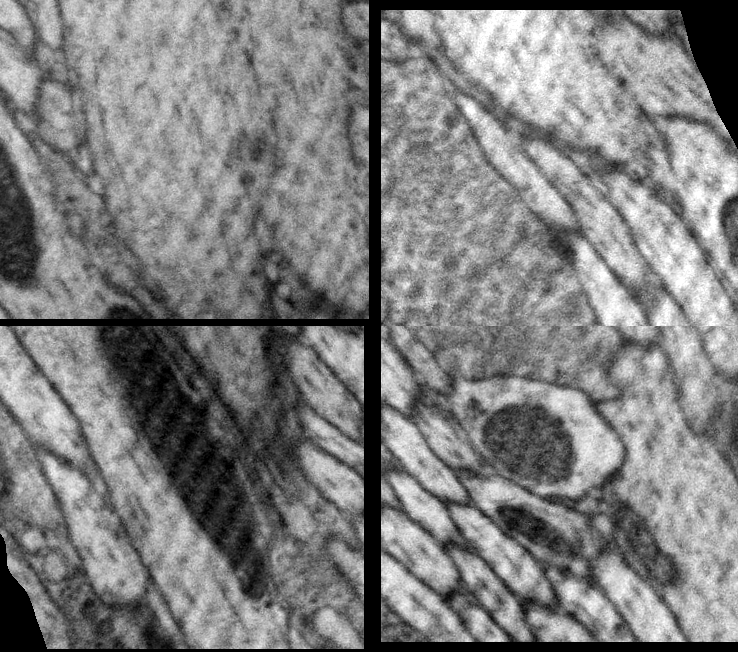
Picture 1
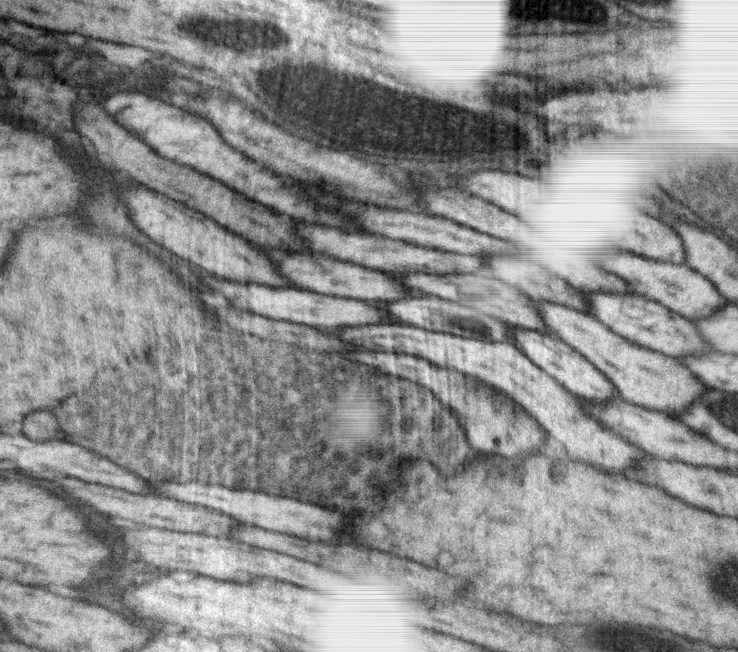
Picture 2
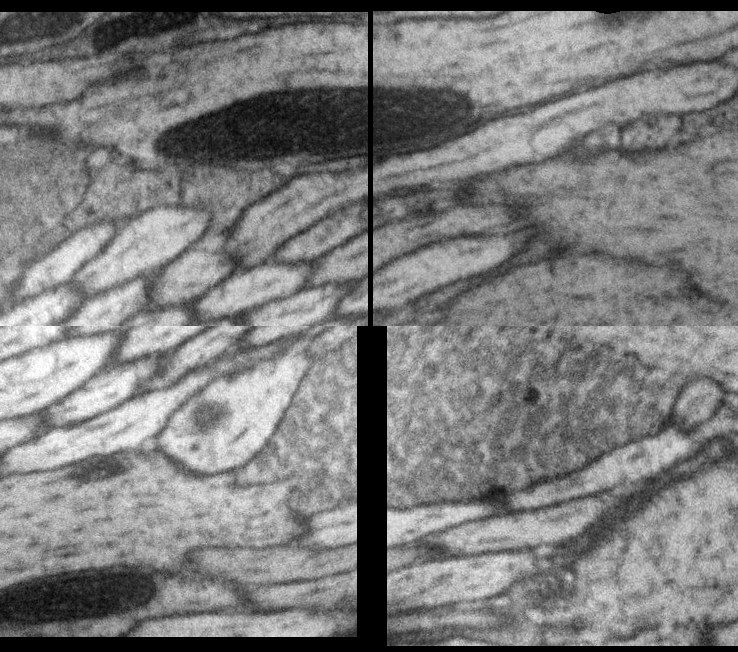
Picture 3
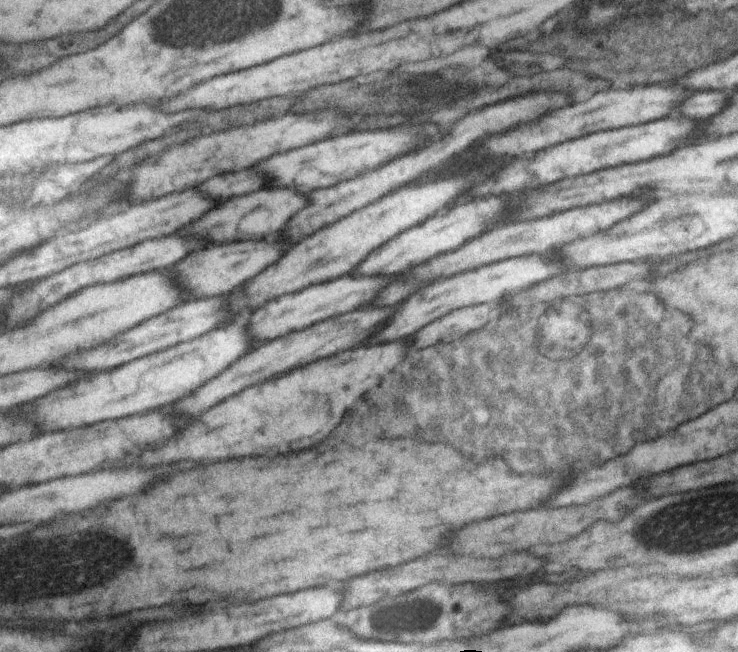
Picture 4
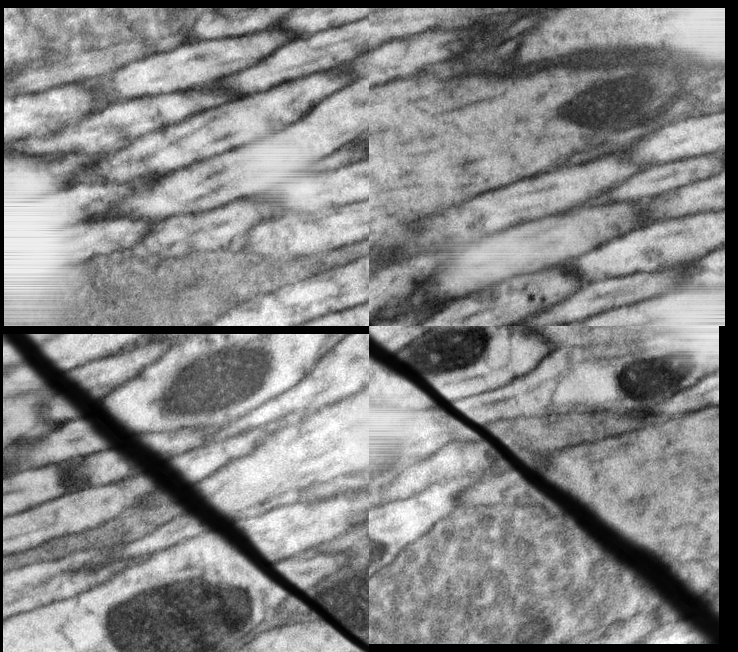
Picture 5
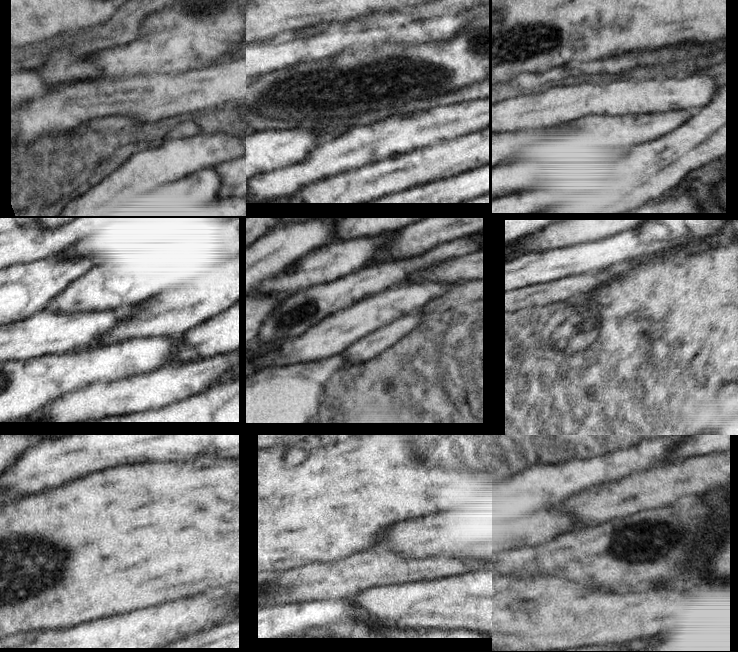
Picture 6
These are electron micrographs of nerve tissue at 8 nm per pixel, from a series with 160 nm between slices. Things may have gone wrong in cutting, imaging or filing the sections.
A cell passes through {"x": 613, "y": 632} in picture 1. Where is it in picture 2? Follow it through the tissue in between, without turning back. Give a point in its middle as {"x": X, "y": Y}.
{"x": 571, "y": 370}

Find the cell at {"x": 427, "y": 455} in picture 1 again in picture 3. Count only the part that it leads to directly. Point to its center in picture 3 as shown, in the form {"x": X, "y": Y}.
{"x": 276, "y": 321}

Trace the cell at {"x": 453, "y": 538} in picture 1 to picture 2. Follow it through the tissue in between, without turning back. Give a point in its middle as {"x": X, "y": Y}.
{"x": 379, "y": 254}

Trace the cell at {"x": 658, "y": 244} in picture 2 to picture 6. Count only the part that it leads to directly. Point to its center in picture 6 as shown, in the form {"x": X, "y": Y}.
{"x": 201, "y": 189}

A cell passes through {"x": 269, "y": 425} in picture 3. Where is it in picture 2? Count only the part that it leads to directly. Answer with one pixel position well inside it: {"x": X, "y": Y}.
{"x": 493, "y": 423}

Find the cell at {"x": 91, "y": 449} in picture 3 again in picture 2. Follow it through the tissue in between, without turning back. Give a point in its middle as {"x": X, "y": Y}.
{"x": 501, "y": 366}

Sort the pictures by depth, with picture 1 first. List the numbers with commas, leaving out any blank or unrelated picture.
1, 3, 2, 6, 4, 5

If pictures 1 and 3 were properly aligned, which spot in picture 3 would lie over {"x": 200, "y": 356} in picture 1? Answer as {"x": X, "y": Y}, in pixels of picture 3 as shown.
{"x": 384, "y": 167}

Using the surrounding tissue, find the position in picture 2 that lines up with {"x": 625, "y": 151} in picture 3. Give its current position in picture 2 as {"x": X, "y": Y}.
{"x": 106, "y": 121}

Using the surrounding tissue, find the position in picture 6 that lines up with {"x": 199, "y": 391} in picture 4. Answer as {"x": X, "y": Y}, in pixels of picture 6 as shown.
{"x": 190, "y": 377}

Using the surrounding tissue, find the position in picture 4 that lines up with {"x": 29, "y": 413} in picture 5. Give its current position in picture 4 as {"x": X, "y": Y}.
{"x": 366, "y": 223}

